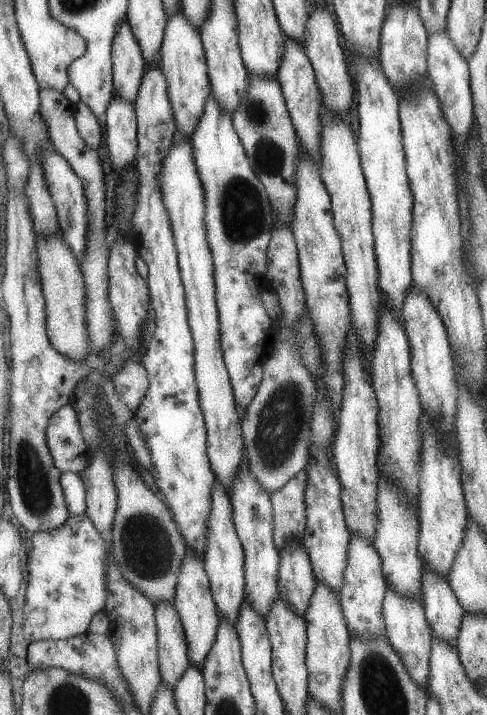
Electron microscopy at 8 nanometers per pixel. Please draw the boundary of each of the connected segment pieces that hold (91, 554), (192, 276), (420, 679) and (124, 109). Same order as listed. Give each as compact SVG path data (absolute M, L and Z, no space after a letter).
M87 514L70 515L59 528L36 531L31 536L31 550L27 558L28 586L23 604L21 632L24 642L72 638L88 631L95 612L105 603L105 554L109 550L106 538L97 531Z
M179 130L173 132L171 146L163 156L159 176L159 194L161 204L165 206L169 228L177 252L177 266L184 294L184 306L189 332L193 340L194 378L198 389L198 402L206 429L206 454L213 472L225 489L231 486L241 458L244 456L244 444L240 420L235 414L232 389L229 376L223 363L219 341L219 320L215 307L215 284L213 279L213 258L205 236L205 204L203 188L195 168L195 156L190 138L185 138Z
M385 586L383 600L381 600L381 616L383 624L385 624L385 633L391 644L391 648L395 650L395 654L399 656L399 660L403 662L411 682L417 688L427 687L427 670L429 670L429 648L431 641L431 628L425 619L425 612L422 601L407 600L397 596L389 586Z
M112 96L105 113L105 146L109 162L121 173L136 156L137 118L133 104Z

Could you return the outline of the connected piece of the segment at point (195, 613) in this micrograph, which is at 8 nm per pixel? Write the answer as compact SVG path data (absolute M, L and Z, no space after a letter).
M186 545L183 558L179 562L177 584L175 585L172 604L179 615L184 630L188 648L188 662L200 668L207 650L211 648L211 644L215 640L215 630L217 629L217 618L219 615L216 613L215 602L213 602L210 592L209 580L203 569L202 555L195 553Z

